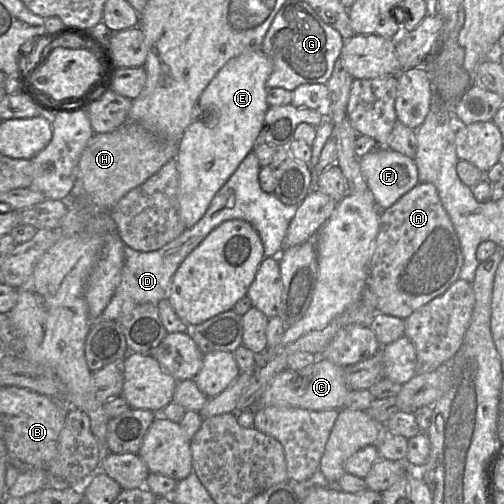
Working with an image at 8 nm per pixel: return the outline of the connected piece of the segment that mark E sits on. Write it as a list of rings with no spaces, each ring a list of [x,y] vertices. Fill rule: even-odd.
[[[261,50],[241,54],[230,59],[200,95],[176,155],[178,213],[185,229],[203,217],[218,190],[254,146],[261,143],[259,133],[269,108],[266,81],[272,69],[271,59]]]

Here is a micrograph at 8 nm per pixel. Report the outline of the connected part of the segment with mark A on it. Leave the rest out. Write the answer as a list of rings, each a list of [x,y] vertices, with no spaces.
[[[419,182],[392,206],[379,210],[379,230],[370,260],[367,288],[376,298],[378,313],[404,320],[459,279],[463,265],[461,245],[432,183]]]

